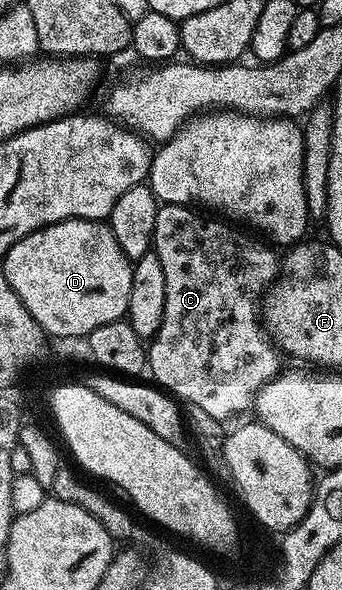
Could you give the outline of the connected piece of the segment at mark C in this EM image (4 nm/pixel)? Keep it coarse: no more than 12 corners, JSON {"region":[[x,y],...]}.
{"region":[[159,205],[161,389],[219,420],[283,369],[273,245]]}

